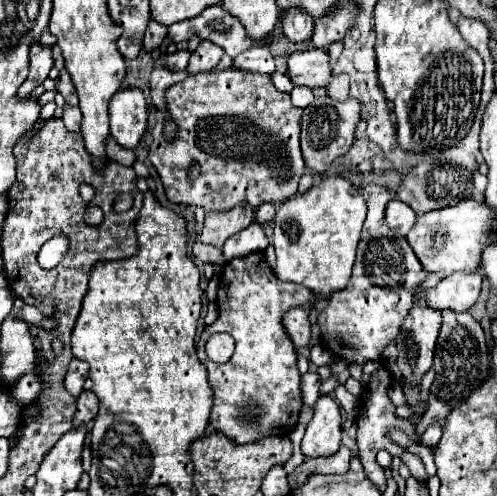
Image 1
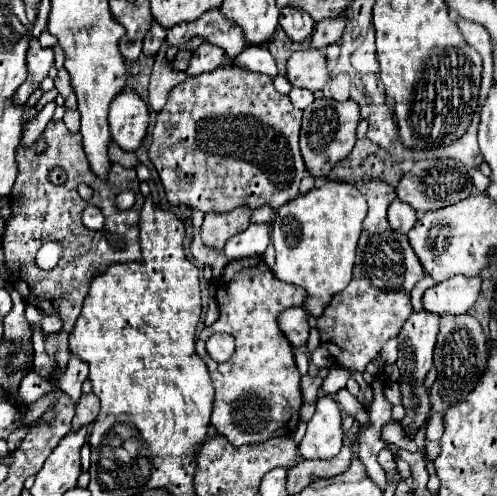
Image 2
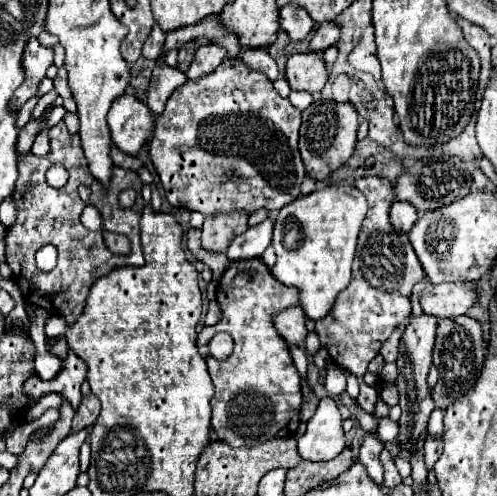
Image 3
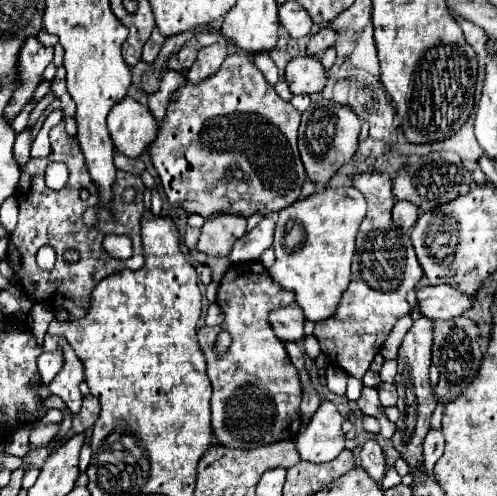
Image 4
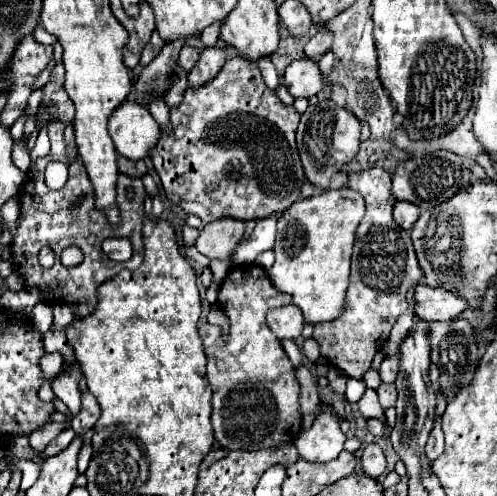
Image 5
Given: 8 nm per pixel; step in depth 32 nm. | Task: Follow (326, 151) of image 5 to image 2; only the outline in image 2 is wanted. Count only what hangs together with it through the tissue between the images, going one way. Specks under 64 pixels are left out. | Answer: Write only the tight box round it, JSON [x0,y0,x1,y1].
[300,98,360,176]

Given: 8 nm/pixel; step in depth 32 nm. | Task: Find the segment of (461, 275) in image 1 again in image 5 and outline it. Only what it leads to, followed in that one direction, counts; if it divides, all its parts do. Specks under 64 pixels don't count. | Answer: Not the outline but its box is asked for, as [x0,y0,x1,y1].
[416,286,468,320]

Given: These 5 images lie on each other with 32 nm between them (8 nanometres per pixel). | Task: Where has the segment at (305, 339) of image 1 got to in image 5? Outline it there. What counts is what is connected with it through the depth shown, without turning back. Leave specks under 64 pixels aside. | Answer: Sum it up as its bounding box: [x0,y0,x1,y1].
[266,304,304,340]

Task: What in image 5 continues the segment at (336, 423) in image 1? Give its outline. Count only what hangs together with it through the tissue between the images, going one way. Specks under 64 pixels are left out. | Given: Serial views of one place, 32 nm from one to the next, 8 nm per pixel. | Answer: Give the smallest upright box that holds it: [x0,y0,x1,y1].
[294,404,344,462]

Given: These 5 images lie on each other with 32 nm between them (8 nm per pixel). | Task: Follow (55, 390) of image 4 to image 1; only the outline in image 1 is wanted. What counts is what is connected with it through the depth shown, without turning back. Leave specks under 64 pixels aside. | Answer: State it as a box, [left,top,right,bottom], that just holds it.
[64,358,88,396]

